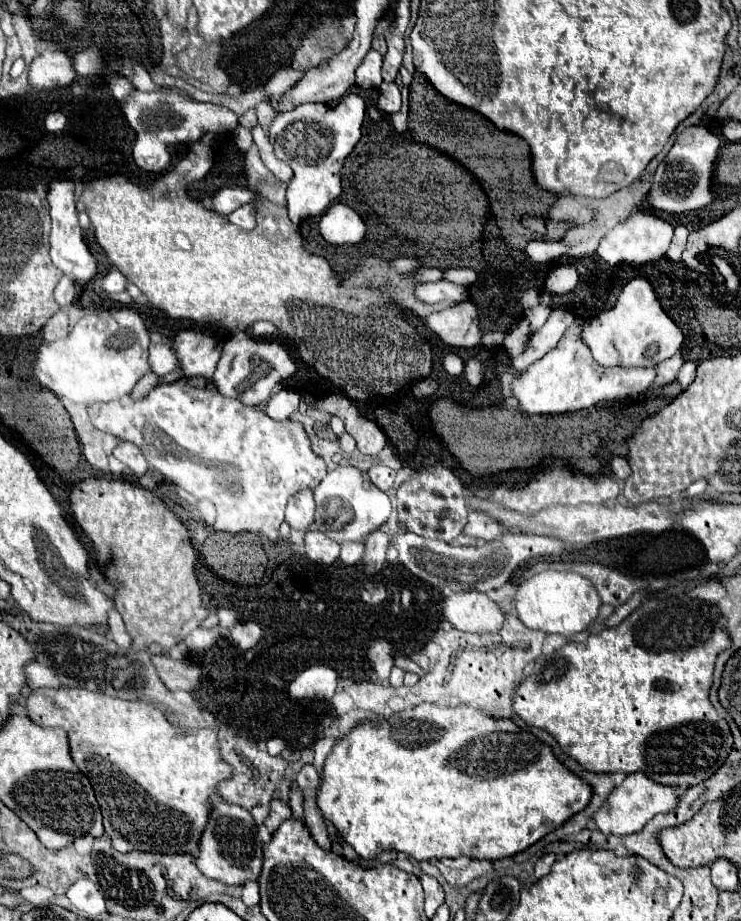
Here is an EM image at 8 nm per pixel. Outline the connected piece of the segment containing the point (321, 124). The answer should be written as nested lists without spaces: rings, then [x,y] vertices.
[[[350,93],[342,97],[336,107],[326,107],[324,103],[302,103],[292,111],[284,111],[274,117],[270,123],[270,143],[274,147],[274,155],[286,161],[294,171],[294,179],[286,189],[286,209],[292,223],[324,213],[326,207],[342,193],[340,169],[362,137],[364,115],[364,99]]]

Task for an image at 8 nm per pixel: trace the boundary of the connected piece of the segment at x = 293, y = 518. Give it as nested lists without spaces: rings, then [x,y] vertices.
[[[310,489],[296,493],[286,507],[286,521],[292,529],[308,529],[314,521],[314,497]]]

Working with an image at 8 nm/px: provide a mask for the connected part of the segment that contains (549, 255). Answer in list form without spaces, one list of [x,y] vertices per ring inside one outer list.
[[[534,239],[526,245],[526,253],[536,263],[548,263],[558,257],[562,257],[568,251],[568,245],[564,241],[540,241]]]

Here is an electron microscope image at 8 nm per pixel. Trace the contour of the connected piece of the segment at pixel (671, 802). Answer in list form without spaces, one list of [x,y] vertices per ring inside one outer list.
[[[638,771],[638,773],[630,773],[626,777],[626,781],[622,785],[618,785],[616,791],[612,791],[608,801],[596,813],[594,821],[596,821],[598,829],[606,835],[630,835],[630,833],[638,833],[658,813],[668,813],[668,811],[676,809],[678,801],[680,801],[680,797],[678,797],[676,787],[660,785]]]

